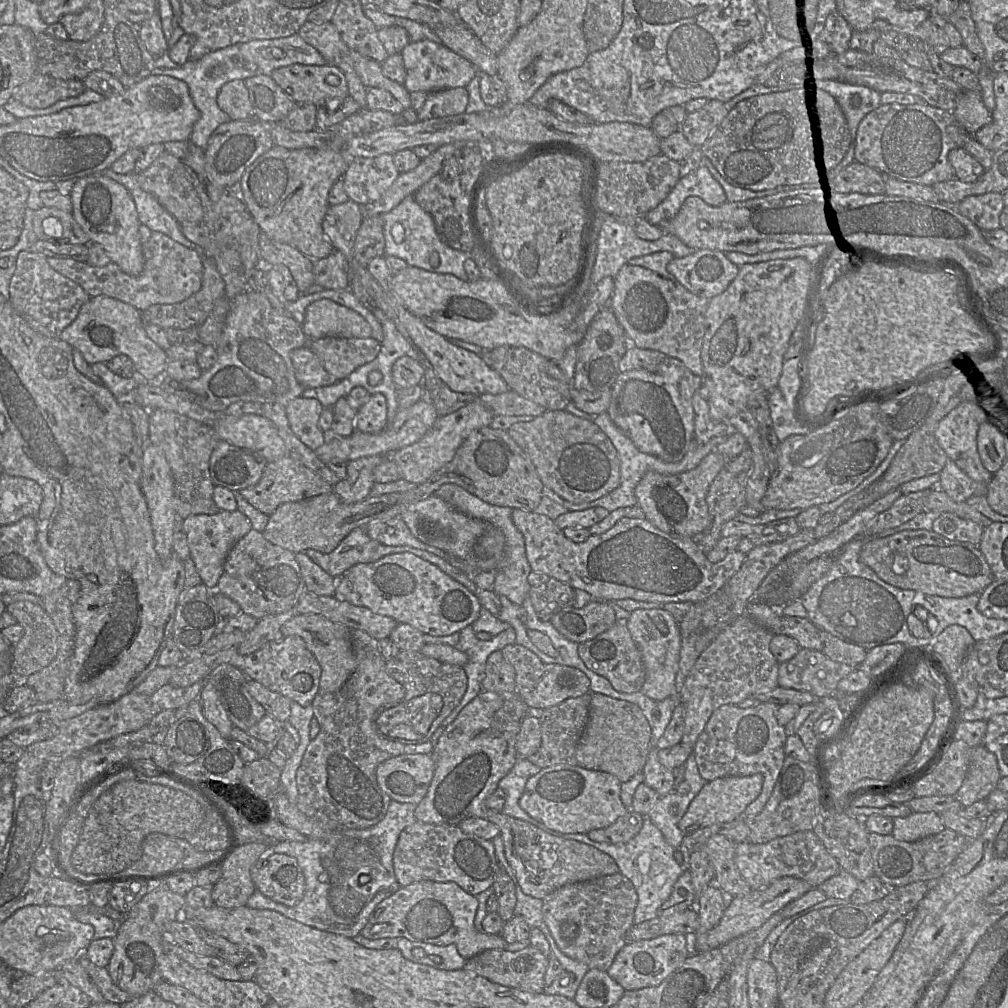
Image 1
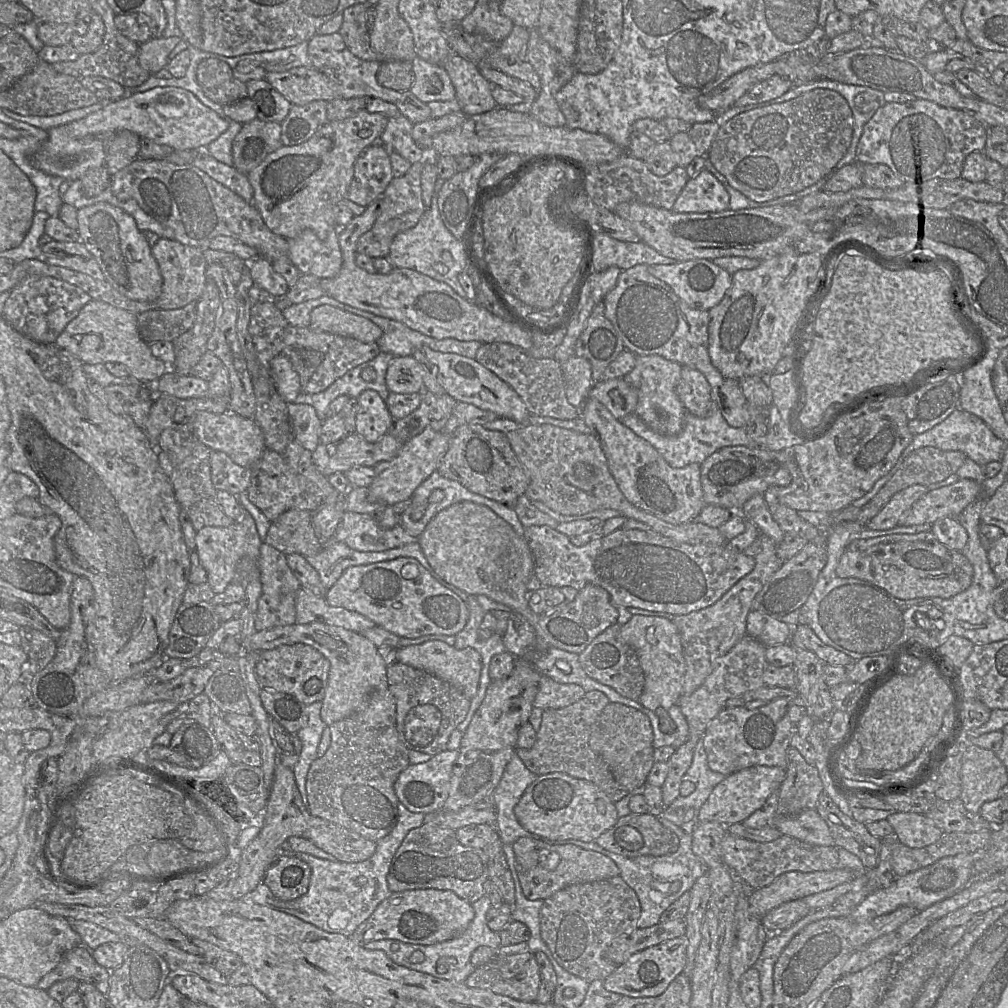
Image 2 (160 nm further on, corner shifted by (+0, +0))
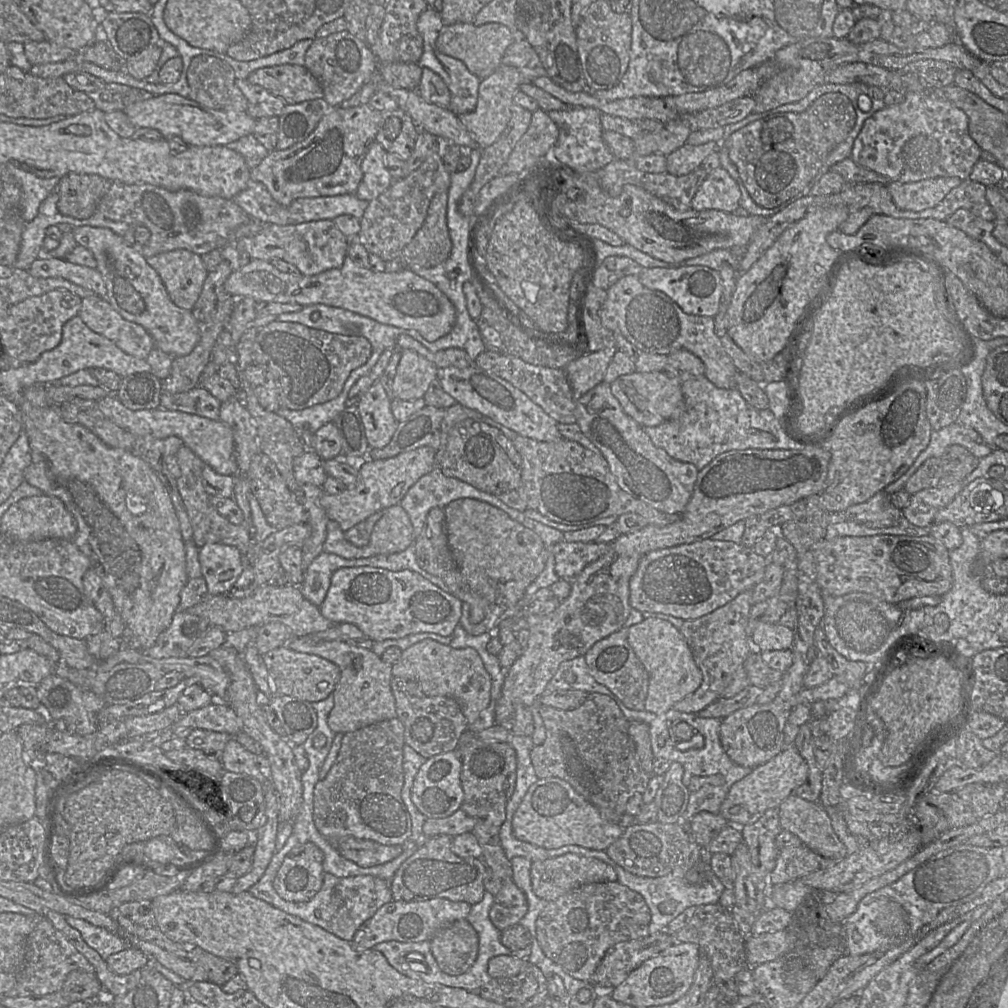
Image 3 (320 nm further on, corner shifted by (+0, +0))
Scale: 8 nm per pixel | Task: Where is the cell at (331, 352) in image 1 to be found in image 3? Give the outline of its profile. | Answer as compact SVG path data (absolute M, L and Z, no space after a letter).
M273 321L259 329L252 349L252 364L264 365L279 381L280 408L303 410L340 395L350 373L372 353L368 339L334 334L300 323Z

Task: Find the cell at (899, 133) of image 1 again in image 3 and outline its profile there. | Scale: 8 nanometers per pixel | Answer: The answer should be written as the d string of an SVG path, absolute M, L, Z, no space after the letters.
M905 93L902 103L886 106L865 121L854 142L851 159L858 165L887 177L890 182L911 183L937 177L968 180L982 150L968 131L967 115L947 99L929 93Z

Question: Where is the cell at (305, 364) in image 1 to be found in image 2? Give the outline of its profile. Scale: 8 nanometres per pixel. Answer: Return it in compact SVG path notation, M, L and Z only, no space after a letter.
M277 355L270 364L270 375L276 391L287 403L295 403L295 398L302 392L298 373L285 355Z

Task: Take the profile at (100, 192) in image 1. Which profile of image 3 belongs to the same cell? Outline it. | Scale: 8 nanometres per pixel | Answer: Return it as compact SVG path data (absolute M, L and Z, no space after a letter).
M78 226L73 228L76 242L89 249L97 261L97 270L101 273L107 288L105 300L131 322L143 326L155 341L155 347L172 357L190 354L200 341L200 331L196 318L190 310L178 307L170 299L167 289L159 274L148 264L138 247L128 245L122 236L105 227Z

